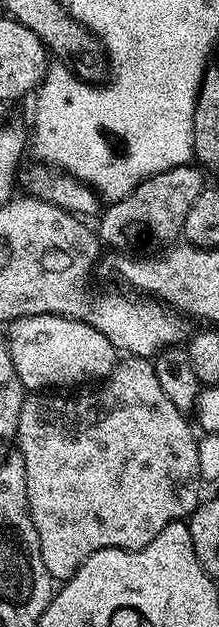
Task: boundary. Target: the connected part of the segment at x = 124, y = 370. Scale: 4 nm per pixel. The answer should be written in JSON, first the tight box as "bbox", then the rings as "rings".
{"bbox":[17,358,201,582],"rings":[[[127,358],[124,361],[124,364],[123,361],[116,363],[111,375],[98,386],[80,391],[83,392],[80,396],[71,396],[75,394],[31,394],[24,399],[21,406],[17,450],[25,458],[27,501],[33,518],[33,526],[37,526],[37,538],[41,542],[41,558],[45,562],[45,570],[49,570],[51,579],[55,582],[66,582],[89,557],[106,548],[137,550],[149,546],[149,542],[153,542],[153,538],[157,538],[157,534],[161,534],[161,530],[165,530],[167,524],[171,524],[175,520],[186,521],[201,503],[201,495],[199,496],[201,477],[197,462],[199,440],[197,435],[195,436],[196,429],[193,427],[192,421],[184,412],[177,410],[177,406],[173,406],[173,402],[167,397],[165,390],[161,390],[157,370],[150,359]]]}

